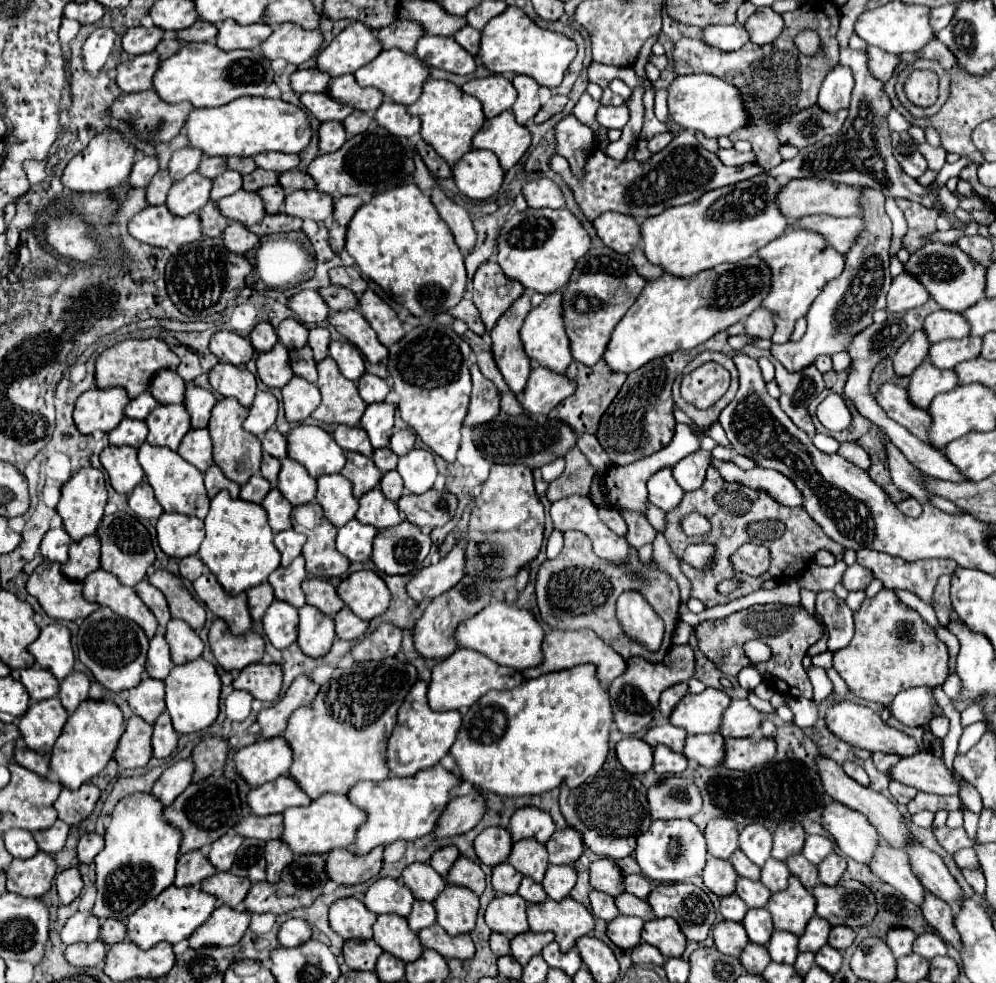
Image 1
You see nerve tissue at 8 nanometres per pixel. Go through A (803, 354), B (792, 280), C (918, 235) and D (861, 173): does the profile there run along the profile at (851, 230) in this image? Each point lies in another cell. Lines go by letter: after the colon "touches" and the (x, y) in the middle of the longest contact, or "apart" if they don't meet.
A: touches (858, 235)
B: touches (823, 238)
C: apart
D: apart

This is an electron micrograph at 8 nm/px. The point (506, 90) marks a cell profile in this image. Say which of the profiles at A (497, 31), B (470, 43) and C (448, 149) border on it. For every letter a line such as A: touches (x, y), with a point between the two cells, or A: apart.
A: touches (502, 74)
B: apart
C: touches (477, 99)

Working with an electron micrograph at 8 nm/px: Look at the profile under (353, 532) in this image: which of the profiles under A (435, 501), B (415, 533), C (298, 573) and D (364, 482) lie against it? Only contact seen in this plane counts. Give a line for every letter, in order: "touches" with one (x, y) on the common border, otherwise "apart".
A: apart
B: touches (372, 544)
C: apart
D: apart

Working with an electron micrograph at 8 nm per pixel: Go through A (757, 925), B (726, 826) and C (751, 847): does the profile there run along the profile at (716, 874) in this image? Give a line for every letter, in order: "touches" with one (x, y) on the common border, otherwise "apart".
A: apart
B: touches (717, 857)
C: apart

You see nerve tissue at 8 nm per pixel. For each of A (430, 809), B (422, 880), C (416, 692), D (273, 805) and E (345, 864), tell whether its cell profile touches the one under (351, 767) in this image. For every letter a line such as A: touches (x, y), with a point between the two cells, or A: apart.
A: touches (367, 780)
B: apart
C: touches (395, 726)
D: touches (299, 787)
E: apart

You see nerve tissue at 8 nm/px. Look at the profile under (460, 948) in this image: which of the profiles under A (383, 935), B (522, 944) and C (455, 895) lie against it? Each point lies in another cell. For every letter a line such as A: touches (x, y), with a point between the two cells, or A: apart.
A: touches (419, 941)
B: apart
C: touches (449, 933)

